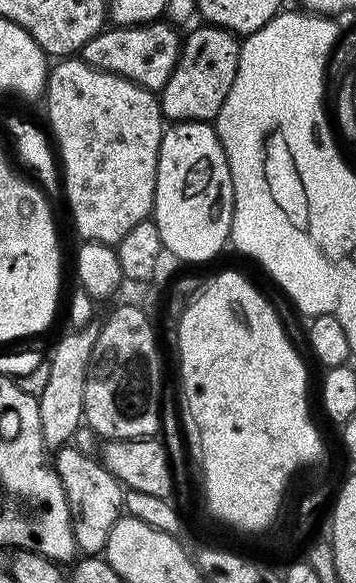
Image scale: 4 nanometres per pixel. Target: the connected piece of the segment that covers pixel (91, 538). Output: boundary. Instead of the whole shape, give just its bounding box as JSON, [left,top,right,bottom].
[52,444,124,555]

